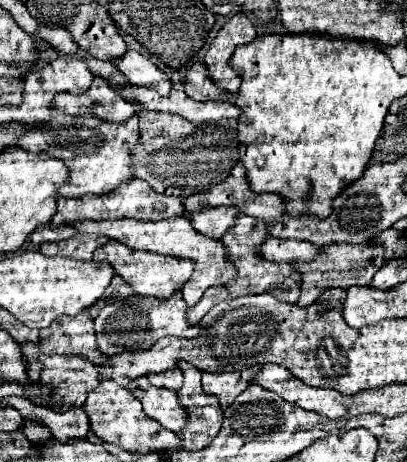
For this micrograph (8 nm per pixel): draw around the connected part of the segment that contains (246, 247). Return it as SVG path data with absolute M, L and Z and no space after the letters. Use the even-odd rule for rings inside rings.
M241 215L241 219L237 219L237 223L233 225L233 231L229 231L229 235L225 235L223 243L229 249L229 259L233 259L233 263L237 265L237 279L221 285L221 287L209 287L201 301L189 309L189 321L197 323L203 319L203 315L219 301L225 299L237 299L243 295L261 295L261 293L269 293L273 297L277 297L279 301L287 301L287 303L297 303L299 299L299 289L301 289L301 275L299 271L291 265L291 263L275 263L275 261L267 261L261 257L259 247L265 243L265 239L269 237L269 231L265 227L265 223L261 219L249 217L249 215Z

